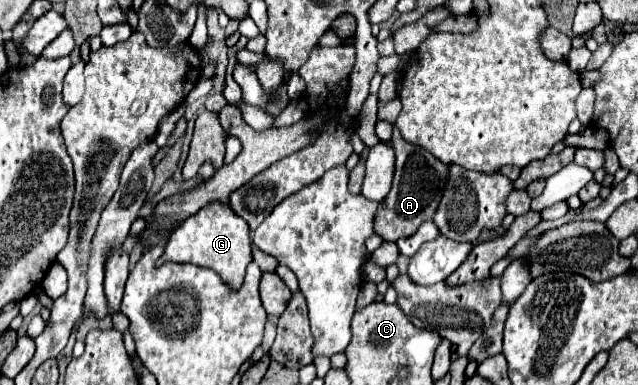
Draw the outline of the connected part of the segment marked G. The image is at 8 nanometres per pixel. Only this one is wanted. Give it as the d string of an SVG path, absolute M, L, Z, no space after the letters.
M210 203L204 209L200 209L196 215L188 217L182 225L178 225L164 247L164 255L160 257L160 263L174 261L174 263L194 263L200 267L214 269L222 281L238 289L244 281L244 273L248 263L252 261L252 247L250 247L250 233L248 223L242 221L228 205L222 203Z

